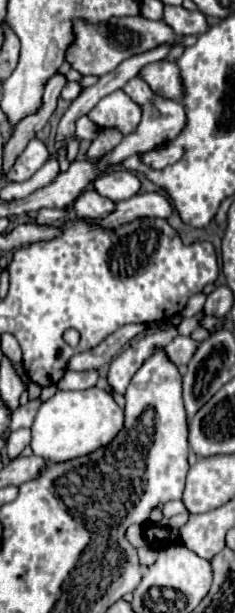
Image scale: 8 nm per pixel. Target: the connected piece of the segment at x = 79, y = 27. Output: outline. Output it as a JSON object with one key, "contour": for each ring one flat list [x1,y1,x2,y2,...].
{"contour":[[113,16,113,20,101,24,73,20,73,44,69,44,69,52,65,52,65,62,71,64,71,68,81,76,103,76,117,68,125,58,167,42,193,46,197,42,197,36,177,36,167,24,153,22,143,16]]}

